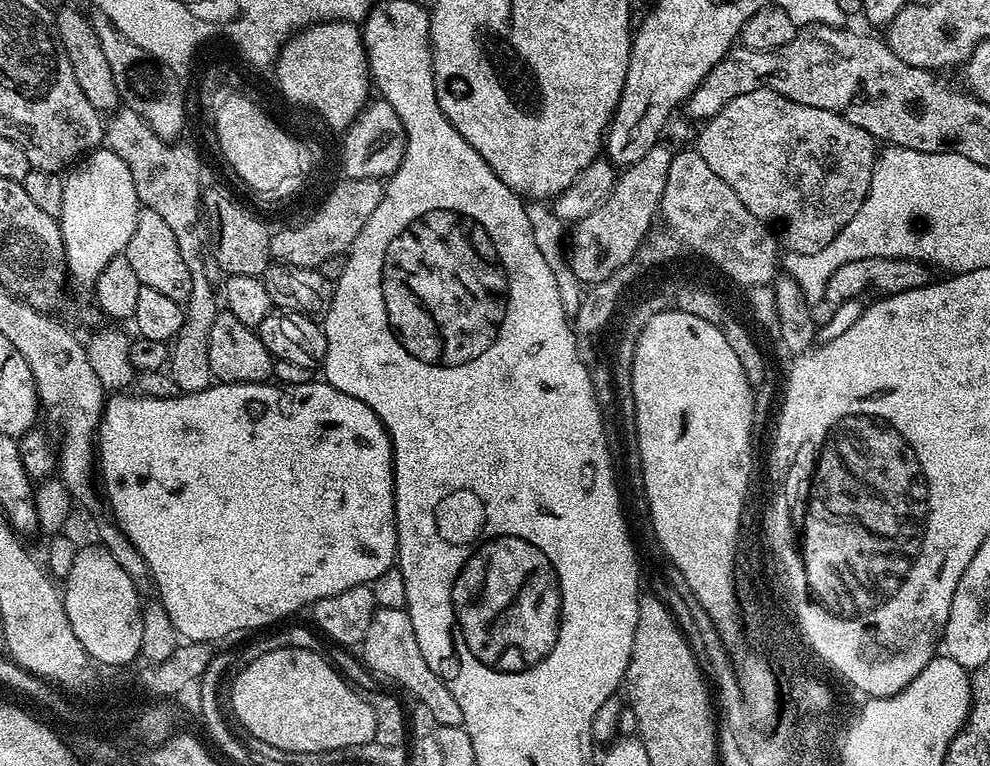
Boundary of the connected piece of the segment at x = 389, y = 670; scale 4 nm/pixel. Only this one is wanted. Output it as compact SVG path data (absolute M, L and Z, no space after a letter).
M377 608L374 618L370 622L370 630L366 630L366 638L362 641L364 660L380 676L401 684L419 703L431 709L439 726L458 727L463 725L462 706L450 694L447 686L438 678L430 666L426 666L426 658L422 658L422 650L418 650L418 642L414 638L412 619L403 608L386 610Z

